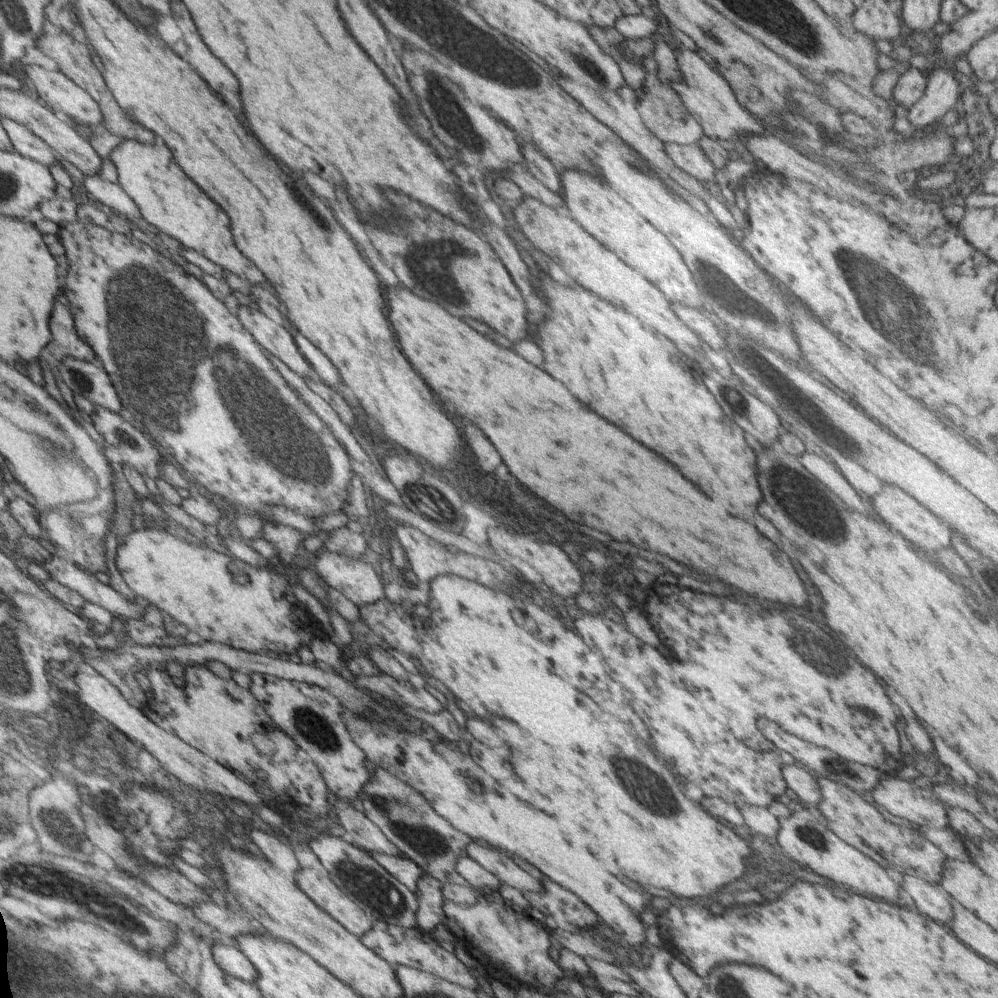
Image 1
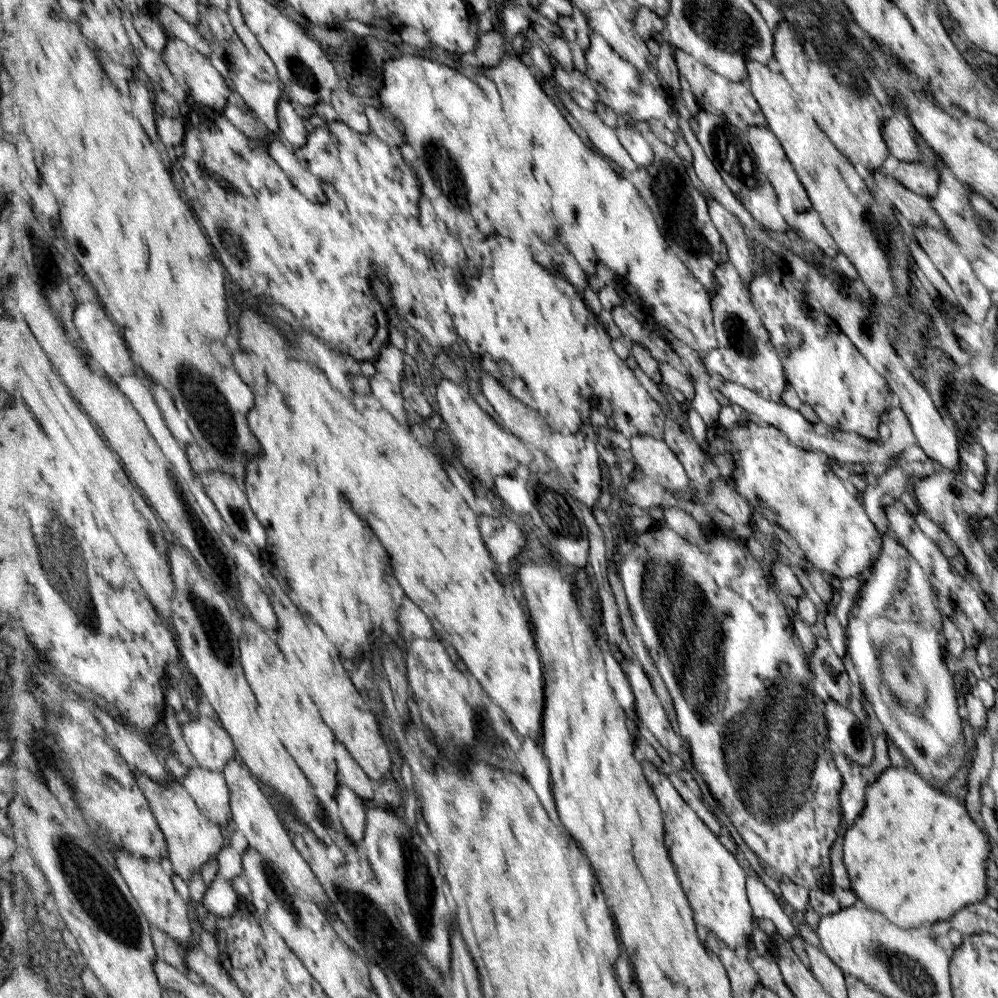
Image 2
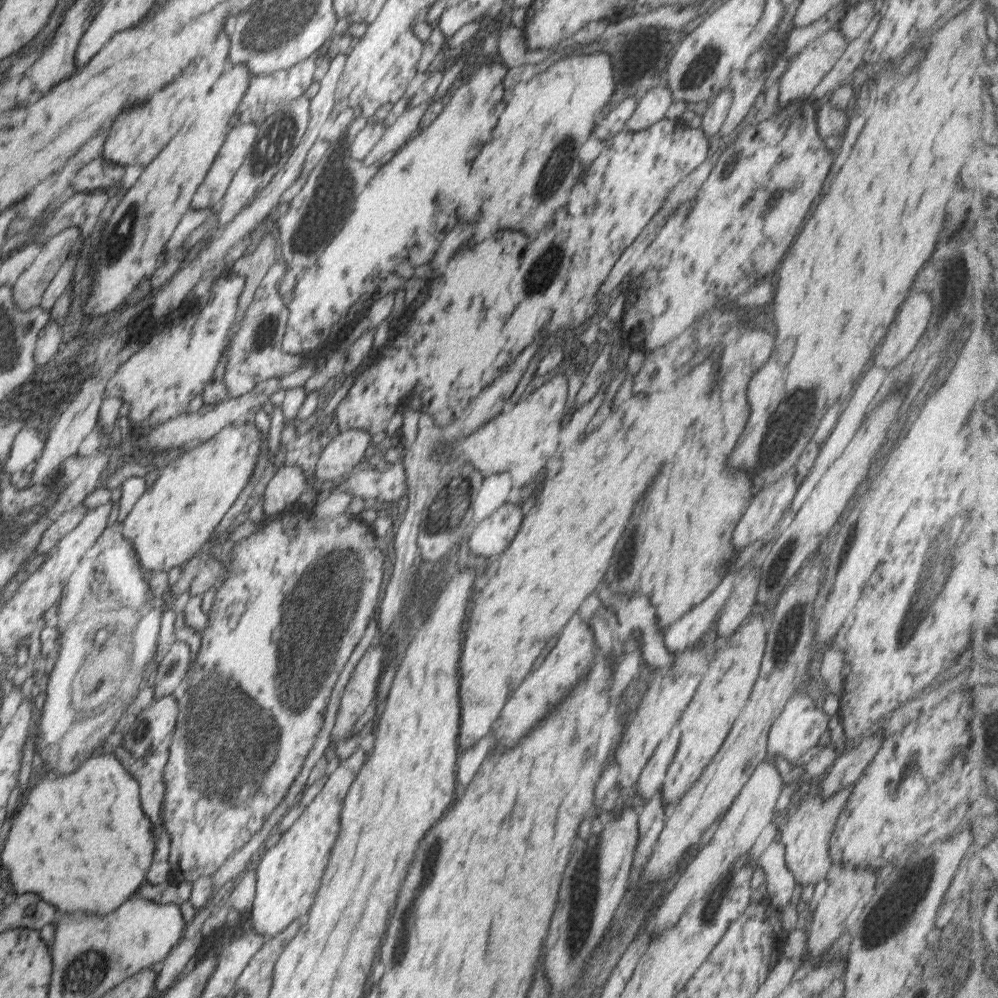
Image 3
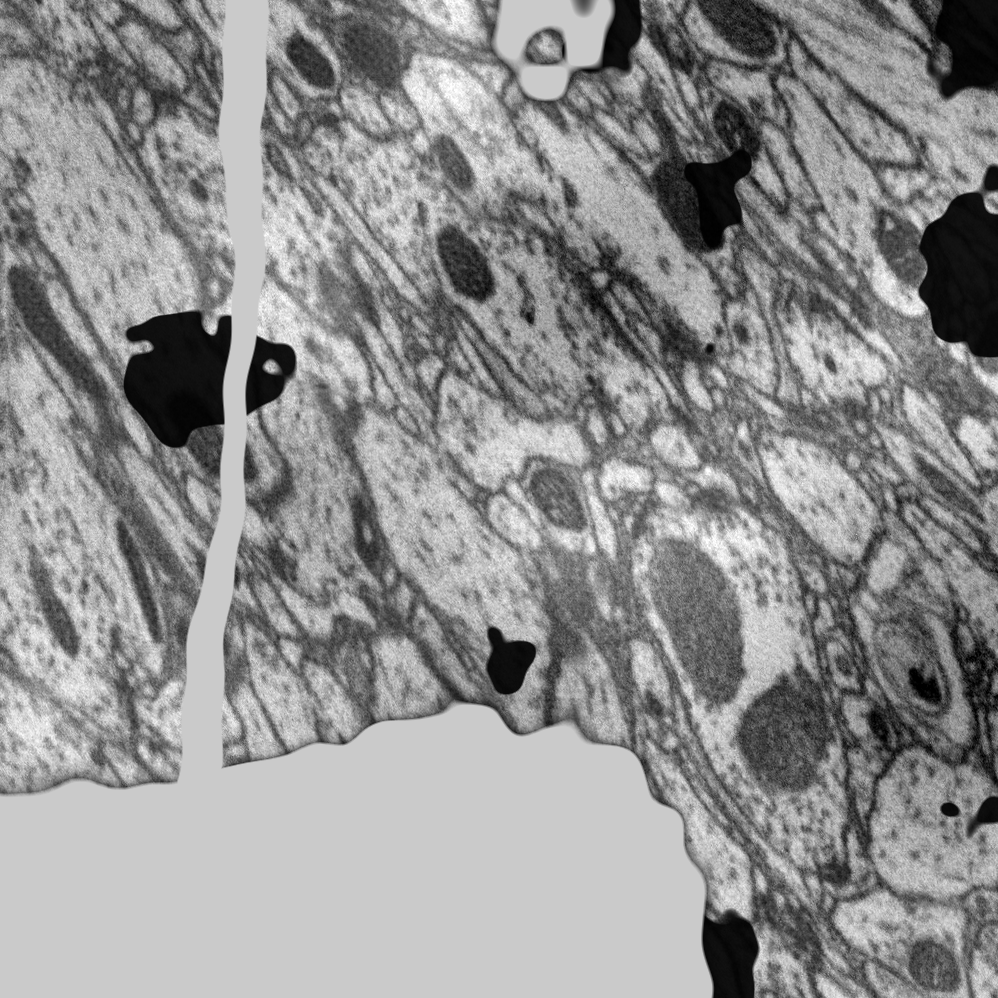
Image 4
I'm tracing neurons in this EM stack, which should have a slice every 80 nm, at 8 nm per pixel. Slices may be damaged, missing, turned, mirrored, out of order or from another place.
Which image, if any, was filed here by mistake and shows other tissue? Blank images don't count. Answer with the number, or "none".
none

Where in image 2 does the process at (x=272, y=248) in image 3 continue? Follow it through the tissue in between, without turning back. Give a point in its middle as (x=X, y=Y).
(x=731, y=231)

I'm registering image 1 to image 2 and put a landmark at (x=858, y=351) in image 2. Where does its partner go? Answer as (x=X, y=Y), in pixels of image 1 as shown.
(x=205, y=753)

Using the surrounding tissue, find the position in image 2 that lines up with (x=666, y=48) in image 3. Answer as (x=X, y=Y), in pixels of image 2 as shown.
(x=331, y=48)

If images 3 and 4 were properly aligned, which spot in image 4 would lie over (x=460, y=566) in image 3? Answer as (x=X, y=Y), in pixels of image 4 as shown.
(x=555, y=567)

